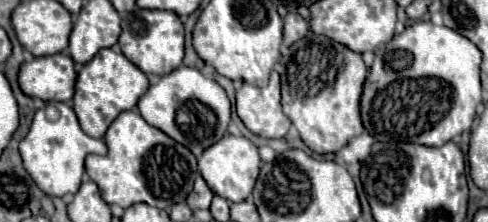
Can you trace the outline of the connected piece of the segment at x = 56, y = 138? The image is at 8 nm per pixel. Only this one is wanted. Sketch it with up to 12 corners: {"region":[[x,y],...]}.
{"region":[[72,106],[34,114],[20,156],[50,196],[78,192],[86,154],[106,154]]}

